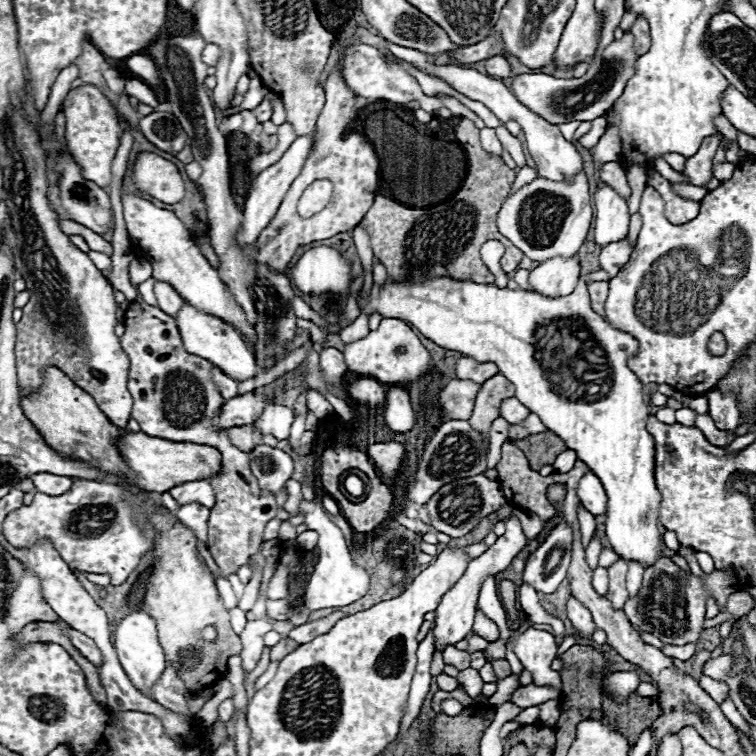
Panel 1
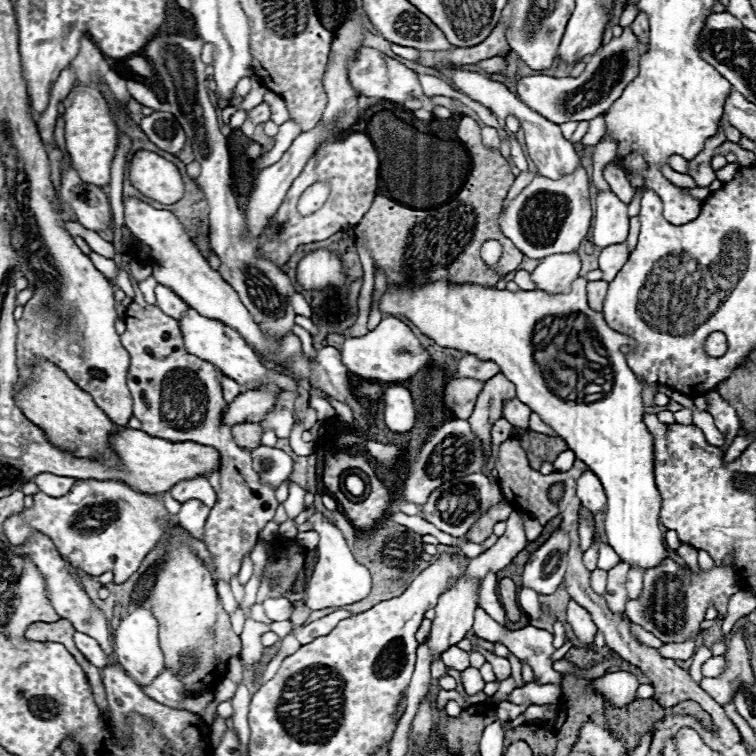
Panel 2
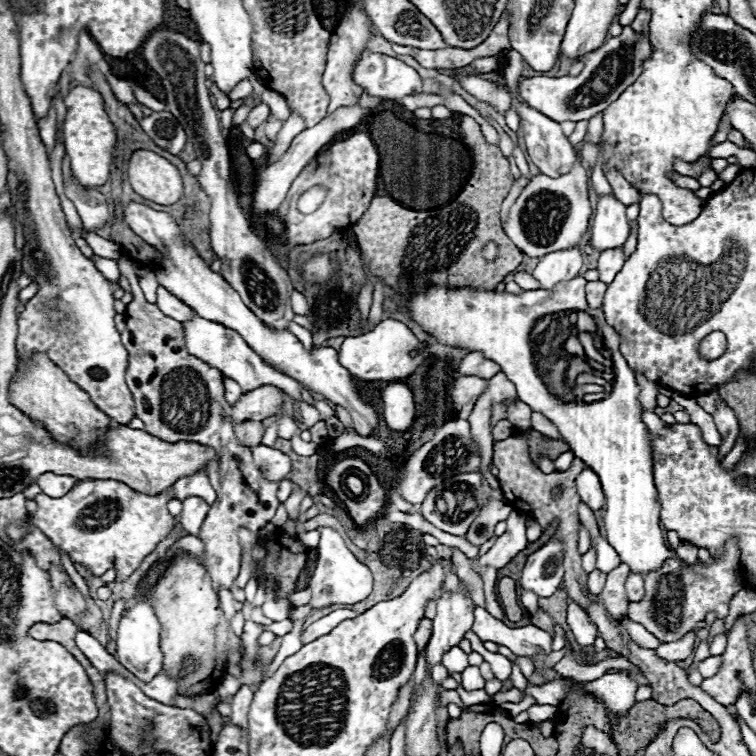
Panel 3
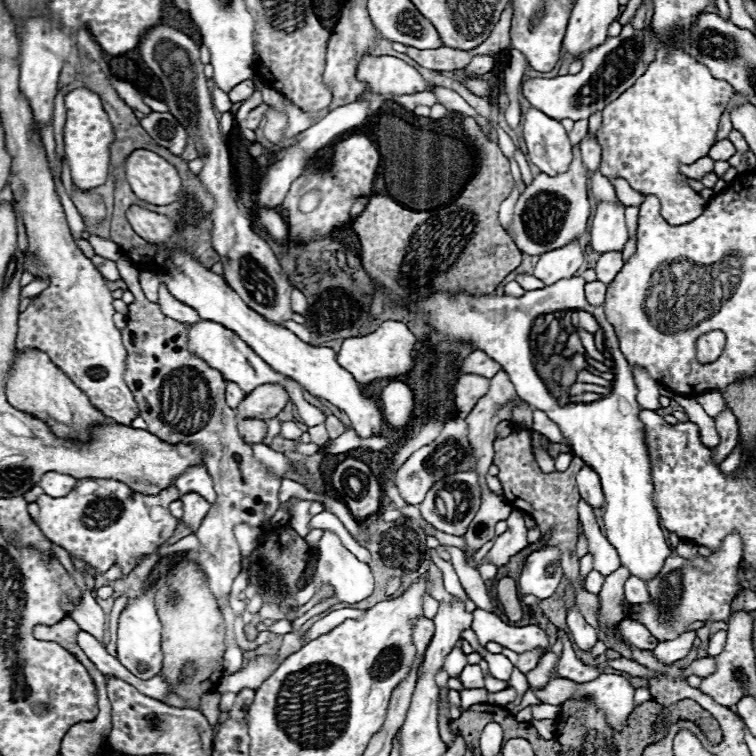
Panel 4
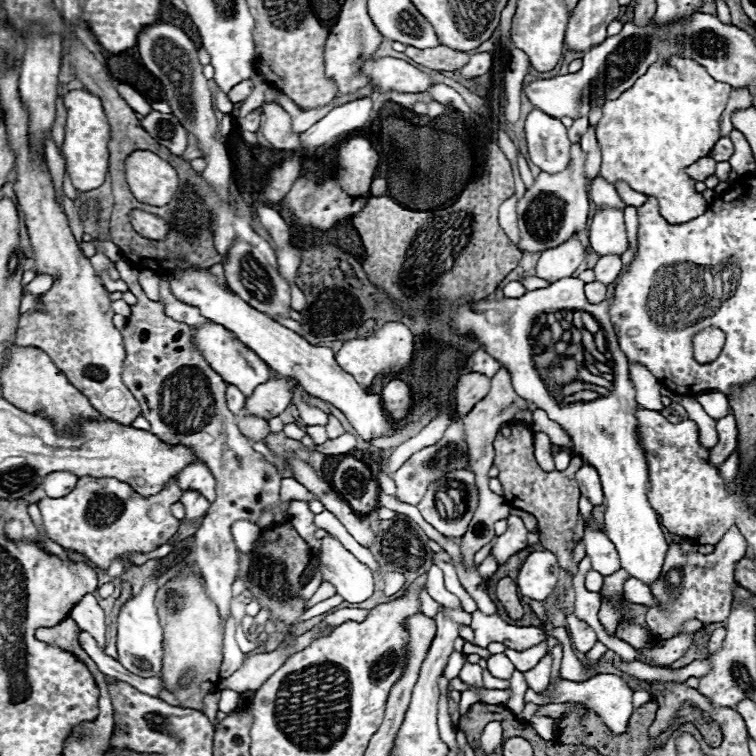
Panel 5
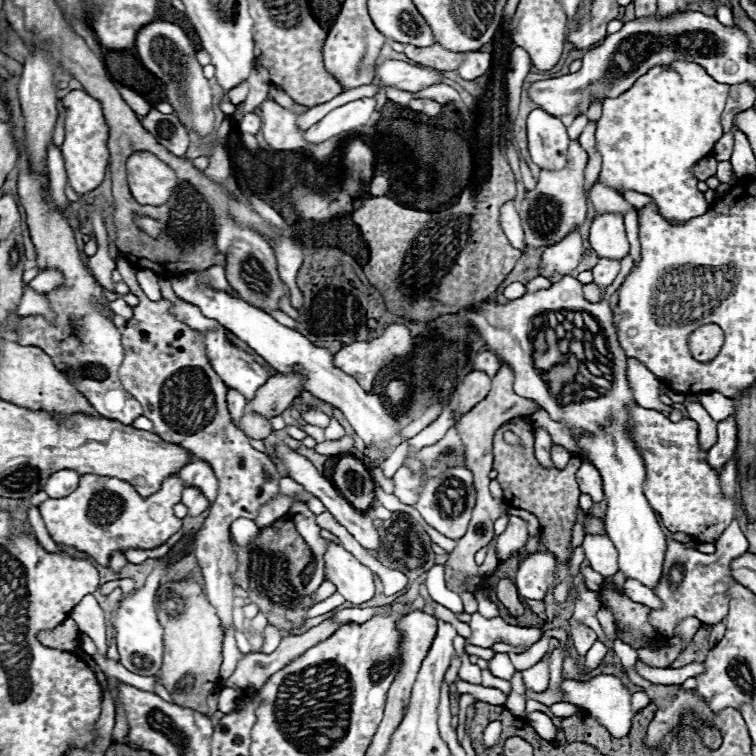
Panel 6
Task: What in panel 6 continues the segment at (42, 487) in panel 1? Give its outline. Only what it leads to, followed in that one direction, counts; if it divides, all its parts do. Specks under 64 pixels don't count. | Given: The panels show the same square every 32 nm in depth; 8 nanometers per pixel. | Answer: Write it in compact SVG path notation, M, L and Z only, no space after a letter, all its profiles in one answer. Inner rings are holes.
M60 470L60 472L54 472L46 486L44 486L44 492L48 496L68 496L68 492L72 492L72 488L76 488L76 484L80 482L80 474L78 472L72 472L72 470Z

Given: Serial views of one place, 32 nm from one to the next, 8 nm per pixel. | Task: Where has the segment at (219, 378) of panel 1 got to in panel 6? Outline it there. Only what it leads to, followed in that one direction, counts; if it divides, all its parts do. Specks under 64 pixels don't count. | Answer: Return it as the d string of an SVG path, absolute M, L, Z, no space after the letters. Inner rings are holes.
M228 388L228 410L232 412L232 416L238 416L244 406L246 406L246 398L238 390Z

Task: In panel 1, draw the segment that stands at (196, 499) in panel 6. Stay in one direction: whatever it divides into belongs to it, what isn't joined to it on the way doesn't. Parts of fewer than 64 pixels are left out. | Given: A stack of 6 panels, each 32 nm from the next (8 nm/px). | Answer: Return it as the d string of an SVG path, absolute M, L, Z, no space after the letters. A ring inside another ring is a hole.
M186 504L176 512L176 518L188 528L192 528L200 542L206 542L208 538L208 516L210 516L210 508L204 508L200 504Z

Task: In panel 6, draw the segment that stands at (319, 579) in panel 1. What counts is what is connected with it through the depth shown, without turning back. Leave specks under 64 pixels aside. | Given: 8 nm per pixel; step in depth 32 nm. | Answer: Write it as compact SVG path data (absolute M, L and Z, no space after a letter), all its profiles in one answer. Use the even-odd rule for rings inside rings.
M326 540L324 578L334 582L338 592L352 604L362 604L374 596L370 568L360 564L348 550L332 540Z

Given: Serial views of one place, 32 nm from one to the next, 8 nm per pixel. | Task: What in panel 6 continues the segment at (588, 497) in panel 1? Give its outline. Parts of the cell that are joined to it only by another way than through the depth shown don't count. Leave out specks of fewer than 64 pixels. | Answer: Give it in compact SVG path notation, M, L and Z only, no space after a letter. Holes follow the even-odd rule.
M584 460L582 466L578 468L576 480L578 480L578 484L580 484L580 490L582 490L584 494L588 494L588 496L592 498L592 502L602 502L602 500L604 500L600 472L598 472L588 460Z

